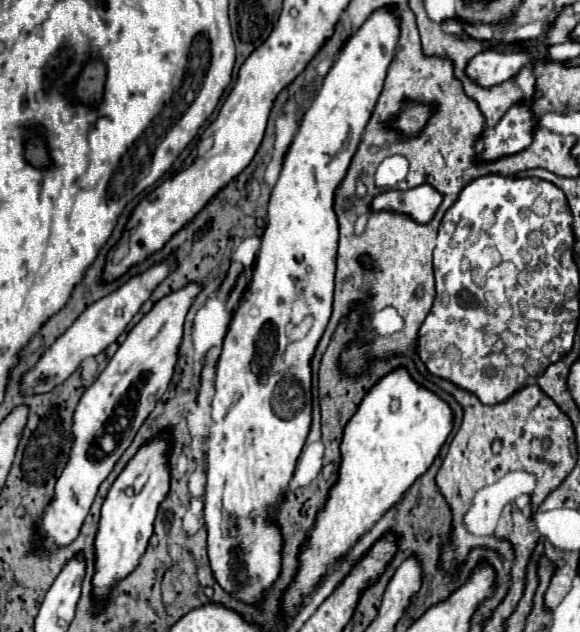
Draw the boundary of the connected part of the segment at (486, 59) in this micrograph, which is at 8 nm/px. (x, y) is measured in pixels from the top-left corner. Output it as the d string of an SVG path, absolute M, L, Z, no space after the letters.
M537 50L531 52L519 52L519 54L497 54L497 52L483 52L477 54L469 66L467 76L481 86L489 88L499 82L505 82L507 78L519 74L519 70L529 64L537 56Z

